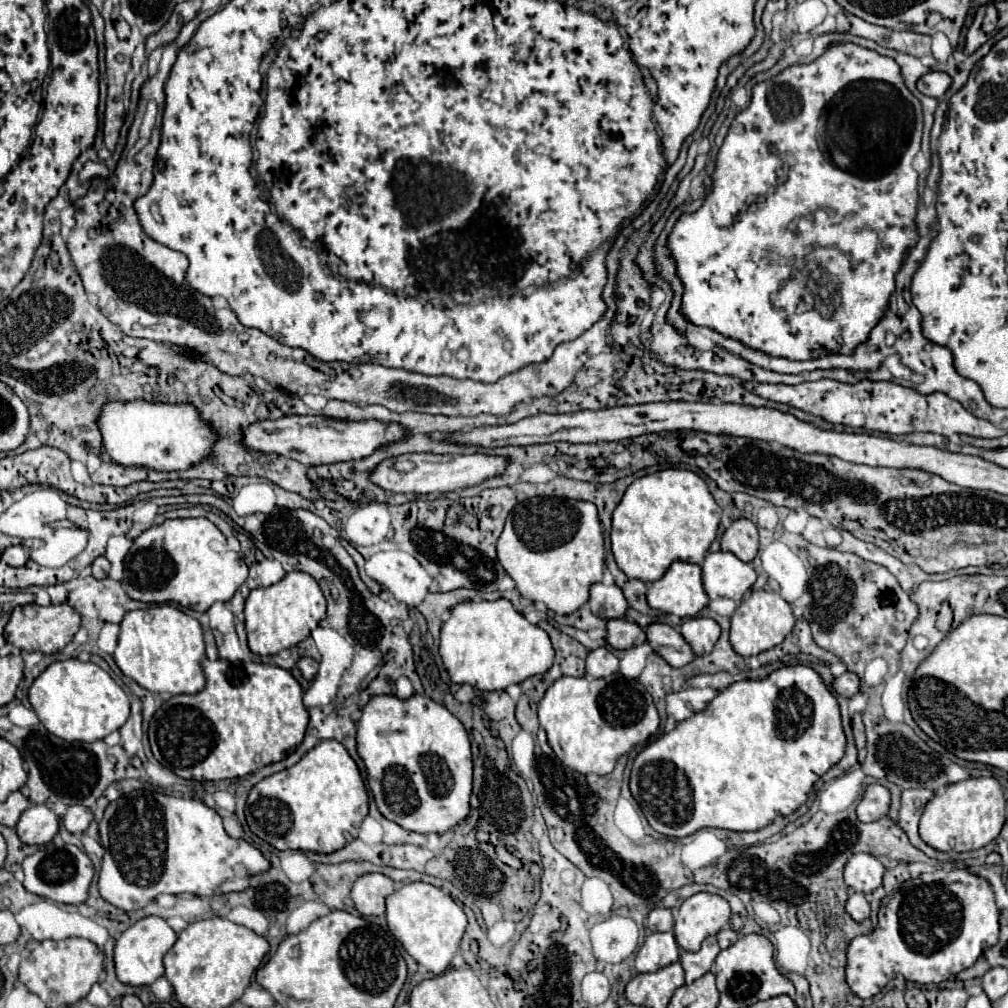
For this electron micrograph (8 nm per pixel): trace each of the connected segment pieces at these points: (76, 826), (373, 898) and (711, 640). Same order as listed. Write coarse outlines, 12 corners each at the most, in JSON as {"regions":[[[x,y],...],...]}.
{"regions":[[[67,807],[63,827],[81,835],[89,827],[93,813],[87,807]],[[381,873],[355,881],[351,899],[363,917],[385,913],[393,881]],[[691,617],[681,635],[697,655],[711,653],[721,627],[711,617]]]}

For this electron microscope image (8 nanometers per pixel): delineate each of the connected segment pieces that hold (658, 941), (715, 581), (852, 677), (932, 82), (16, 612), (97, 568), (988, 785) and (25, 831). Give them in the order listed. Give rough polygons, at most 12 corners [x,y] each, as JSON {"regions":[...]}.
{"regions":[[[653,933],[635,957],[639,973],[663,969],[679,959],[673,933]],[[709,553],[701,565],[709,599],[743,599],[753,567],[733,553]],[[843,673],[833,679],[833,691],[843,697],[859,693],[859,677]],[[931,71],[917,81],[923,95],[943,97],[951,77],[943,71]],[[69,605],[13,609],[5,639],[57,653],[81,627]],[[97,557],[93,567],[95,579],[105,579],[111,565],[105,557]],[[993,777],[947,785],[919,835],[945,853],[985,847],[1005,823]],[[31,803],[15,827],[27,845],[45,845],[59,819],[45,805]]]}

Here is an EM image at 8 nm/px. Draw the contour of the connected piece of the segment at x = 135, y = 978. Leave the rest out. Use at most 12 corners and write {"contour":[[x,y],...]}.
{"contour":[[143,917],[115,941],[121,983],[159,979],[177,941],[161,917]]}

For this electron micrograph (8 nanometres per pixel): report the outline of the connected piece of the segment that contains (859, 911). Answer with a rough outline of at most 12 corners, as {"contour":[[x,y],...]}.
{"contour":[[851,893],[847,913],[855,921],[869,917],[869,901],[863,893]]}

